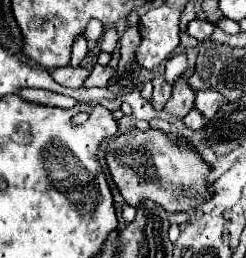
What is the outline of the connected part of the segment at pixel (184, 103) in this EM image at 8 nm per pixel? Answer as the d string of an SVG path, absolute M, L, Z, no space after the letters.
M186 77L176 81L174 89L172 89L172 97L168 99L168 103L164 105L164 111L168 111L170 115L184 119L188 115L188 111L194 105L194 89L188 85Z

